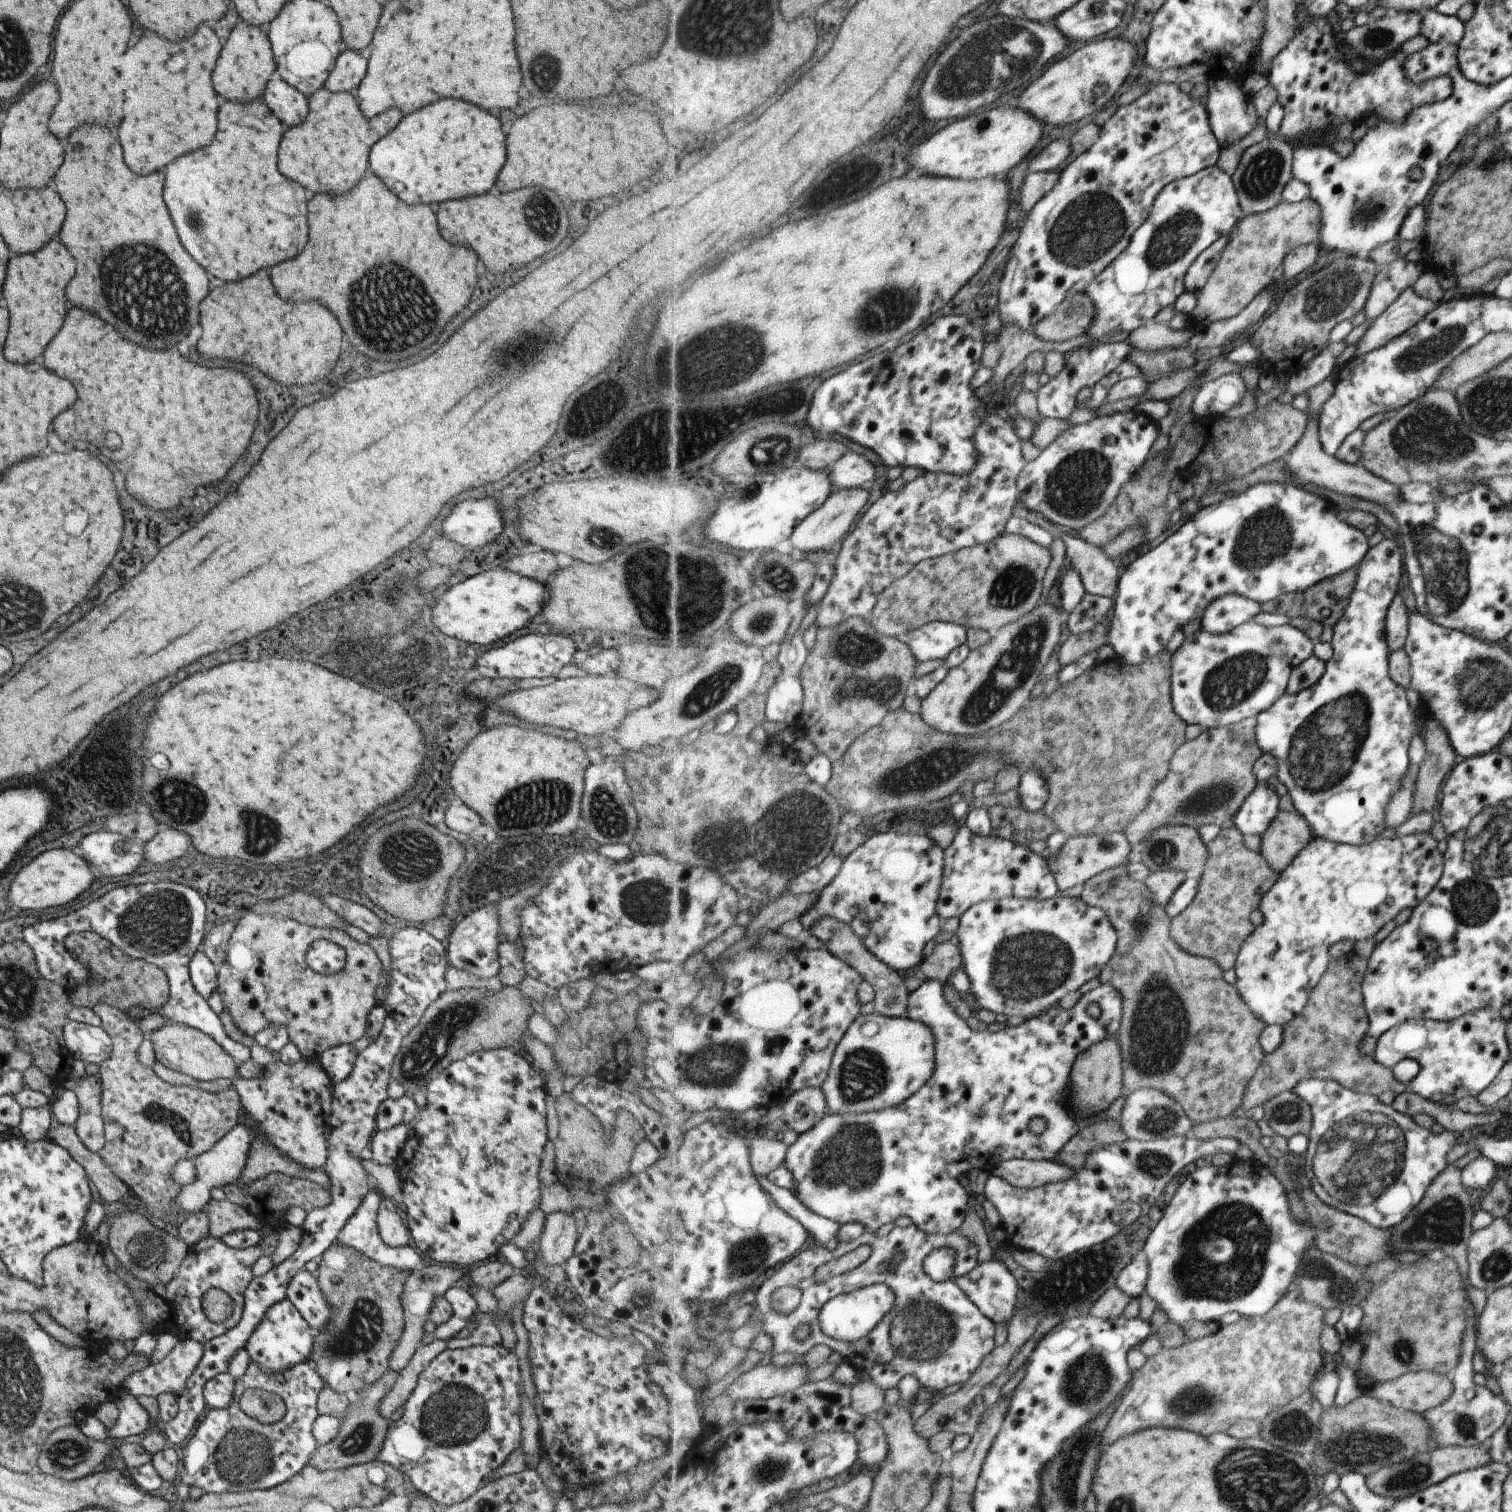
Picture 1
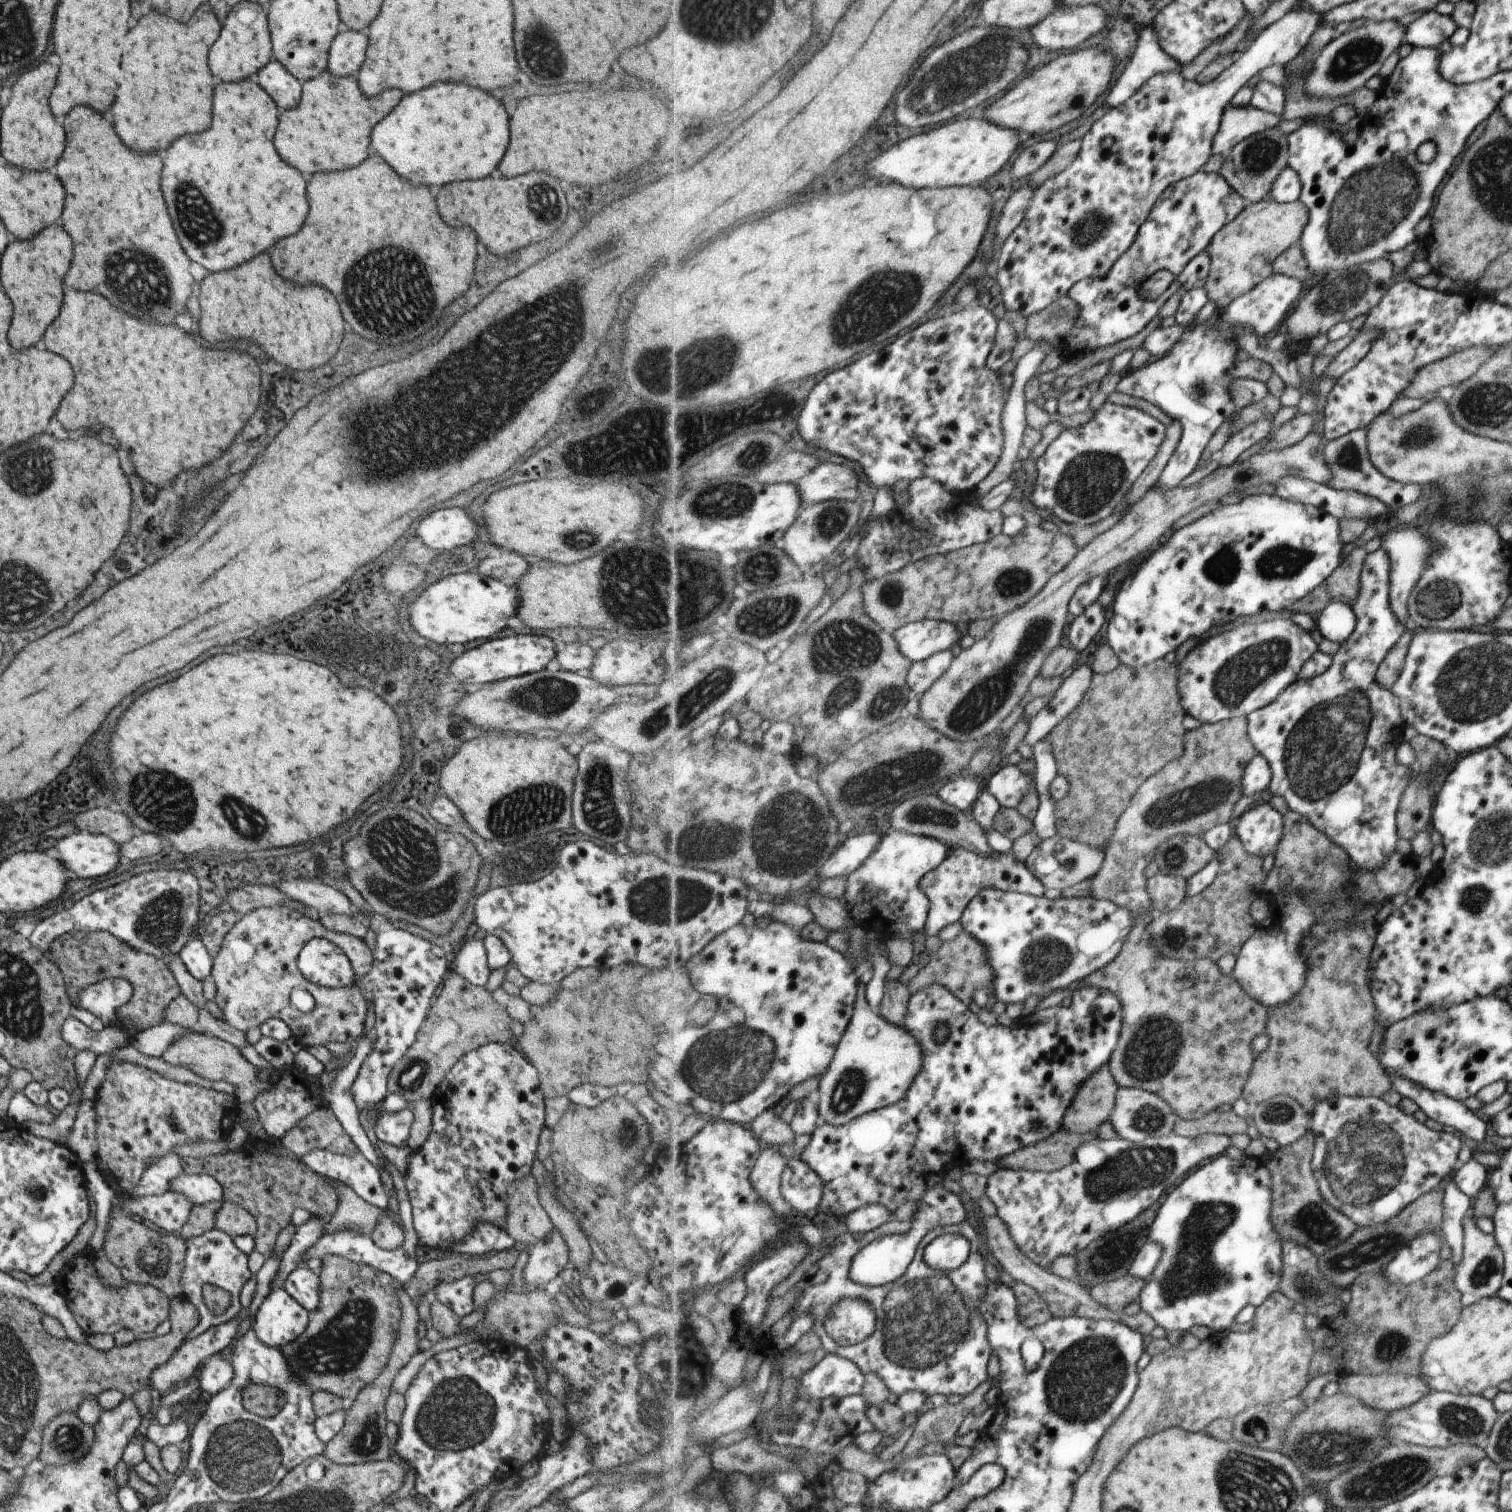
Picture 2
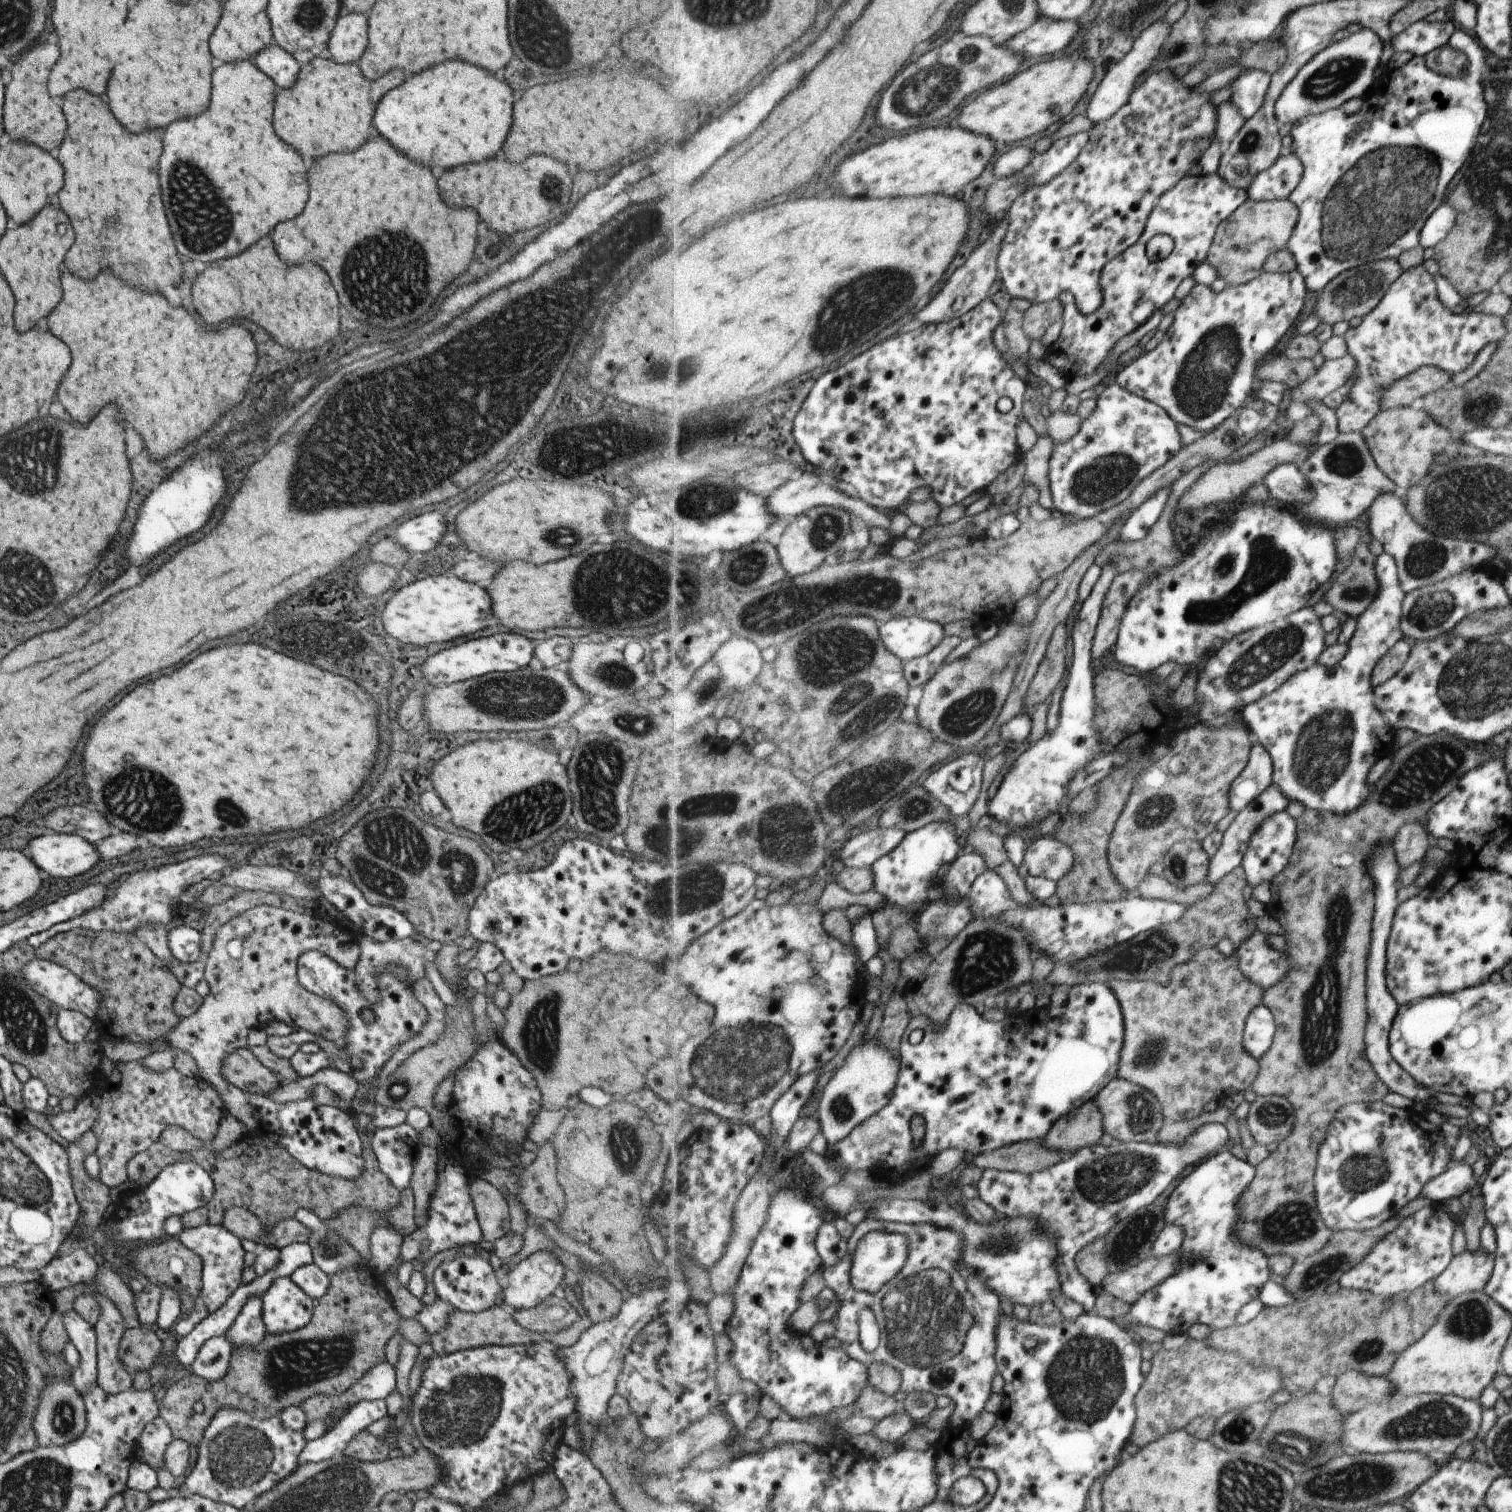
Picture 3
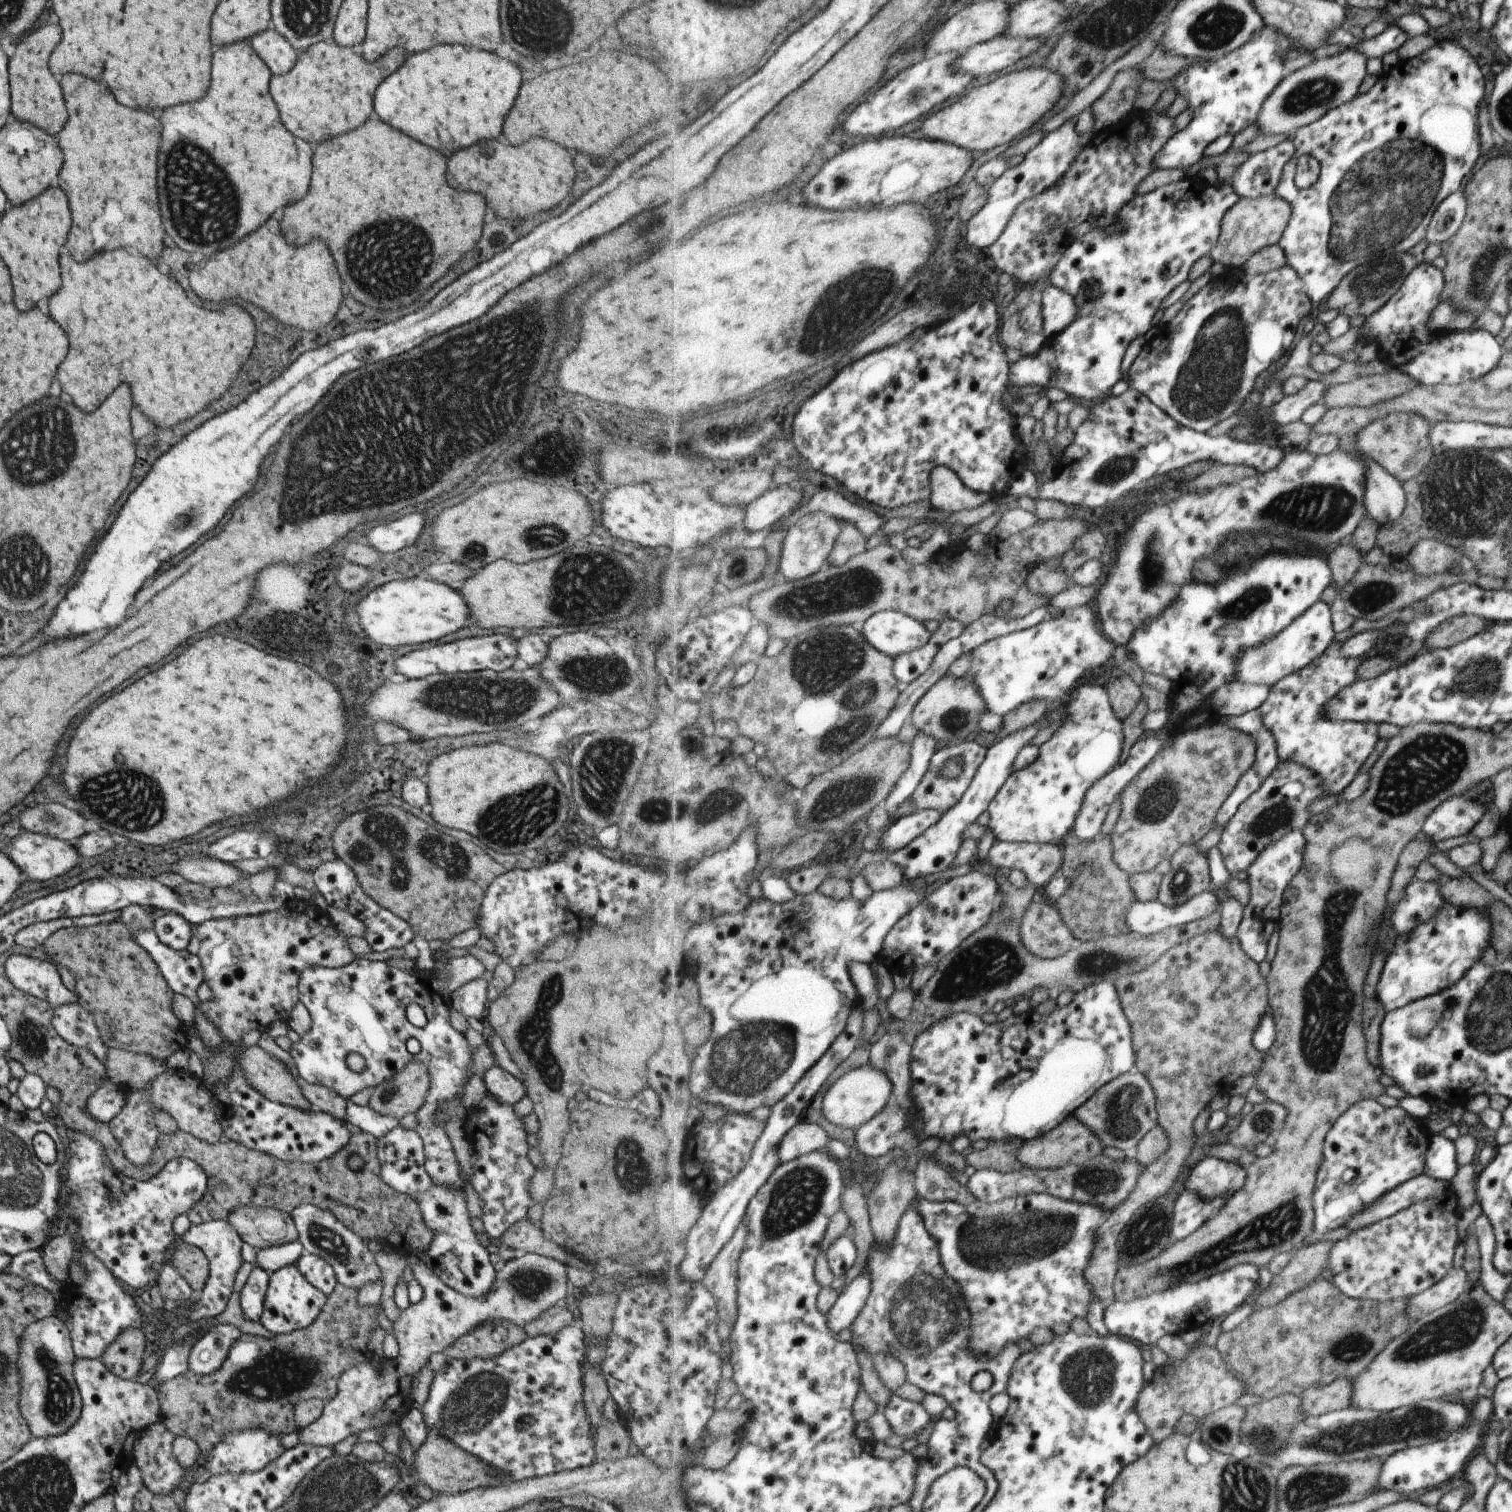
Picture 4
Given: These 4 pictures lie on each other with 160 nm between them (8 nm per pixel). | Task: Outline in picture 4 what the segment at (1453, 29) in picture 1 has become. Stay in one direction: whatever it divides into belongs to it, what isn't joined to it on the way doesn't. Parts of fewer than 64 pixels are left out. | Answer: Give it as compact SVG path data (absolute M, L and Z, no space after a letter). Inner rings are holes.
M1389 24L1383 32L1370 39L1355 38L1348 34L1346 26L1340 27L1332 34L1329 44L1335 43L1345 49L1351 49L1363 55L1365 59L1381 58L1397 50L1408 39L1408 36L1395 24Z

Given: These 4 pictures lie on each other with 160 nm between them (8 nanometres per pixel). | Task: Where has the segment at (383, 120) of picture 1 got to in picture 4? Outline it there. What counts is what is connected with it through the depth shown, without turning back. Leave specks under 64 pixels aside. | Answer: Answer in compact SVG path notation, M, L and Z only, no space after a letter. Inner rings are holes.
M321 41L311 45L305 51L298 51L296 61L289 74L277 76L269 80L269 94L273 102L277 104L279 120L283 122L285 130L289 130L293 136L305 140L305 142L323 142L325 138L333 138L337 134L345 134L347 130L357 128L367 120L371 114L371 96L377 84L393 74L405 60L403 50L389 50L383 54L377 62L367 64L359 55L357 49L352 47L340 47L335 42Z

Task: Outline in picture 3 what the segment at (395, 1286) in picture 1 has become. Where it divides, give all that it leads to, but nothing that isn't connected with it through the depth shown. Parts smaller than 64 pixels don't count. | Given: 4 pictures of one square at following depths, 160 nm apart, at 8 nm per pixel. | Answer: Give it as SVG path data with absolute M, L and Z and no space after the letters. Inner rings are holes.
M363 1266L347 1268L329 1274L329 1288L325 1295L315 1300L311 1320L303 1329L281 1334L266 1333L259 1344L232 1348L227 1372L216 1382L208 1383L195 1374L185 1374L177 1382L164 1382L165 1396L159 1407L160 1417L169 1426L172 1437L183 1440L187 1445L199 1446L203 1430L207 1428L213 1414L227 1406L245 1415L262 1420L273 1417L291 1406L298 1406L311 1396L323 1394L336 1399L345 1393L369 1368L384 1362L384 1347L397 1331L397 1314L391 1302L379 1286L379 1274L373 1268Z

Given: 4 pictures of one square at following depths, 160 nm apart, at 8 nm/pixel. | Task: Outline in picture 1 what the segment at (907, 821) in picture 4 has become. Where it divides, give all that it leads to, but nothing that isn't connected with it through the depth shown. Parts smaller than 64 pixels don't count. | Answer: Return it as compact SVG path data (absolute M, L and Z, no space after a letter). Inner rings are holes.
M842 855L827 857L821 864L791 879L785 892L795 896L803 893L819 893L840 873L846 858Z

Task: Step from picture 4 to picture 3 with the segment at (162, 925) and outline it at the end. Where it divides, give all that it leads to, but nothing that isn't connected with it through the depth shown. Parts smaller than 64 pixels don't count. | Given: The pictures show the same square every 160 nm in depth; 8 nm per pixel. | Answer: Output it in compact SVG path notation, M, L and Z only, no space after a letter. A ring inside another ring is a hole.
M188 925L176 926L167 930L167 948L179 962L196 962L199 954L199 932Z

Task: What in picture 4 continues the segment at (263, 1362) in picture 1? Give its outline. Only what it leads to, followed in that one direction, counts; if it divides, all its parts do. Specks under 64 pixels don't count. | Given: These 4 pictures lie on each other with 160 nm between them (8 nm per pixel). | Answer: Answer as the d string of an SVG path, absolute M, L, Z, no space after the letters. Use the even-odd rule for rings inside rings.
M293 1265L281 1267L268 1276L259 1322L265 1330L274 1335L305 1328L317 1318L325 1299L326 1296L311 1286Z

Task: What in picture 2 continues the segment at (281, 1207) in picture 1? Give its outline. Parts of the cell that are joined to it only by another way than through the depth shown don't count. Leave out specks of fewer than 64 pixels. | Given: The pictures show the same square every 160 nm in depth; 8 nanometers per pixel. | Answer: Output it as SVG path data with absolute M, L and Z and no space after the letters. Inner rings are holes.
M281 1150L279 1154L272 1154L267 1151L257 1151L255 1160L253 1160L253 1174L249 1174L249 1166L241 1168L237 1164L237 1151L219 1153L208 1157L185 1156L181 1159L182 1172L186 1175L204 1175L212 1176L222 1188L222 1200L229 1201L241 1208L244 1208L256 1220L257 1231L252 1235L254 1238L254 1250L259 1252L261 1256L267 1257L273 1248L275 1237L278 1232L290 1224L290 1215L297 1207L301 1207L309 1211L310 1215L328 1218L334 1213L336 1204L336 1194L333 1188L330 1188L329 1180L321 1178L317 1173L314 1173L309 1167L305 1166L299 1158L295 1158L291 1152Z

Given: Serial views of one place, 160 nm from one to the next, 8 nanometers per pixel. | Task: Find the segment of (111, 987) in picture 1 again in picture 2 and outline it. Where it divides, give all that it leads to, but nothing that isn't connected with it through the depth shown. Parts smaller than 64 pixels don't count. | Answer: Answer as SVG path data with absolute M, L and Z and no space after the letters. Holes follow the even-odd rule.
M69 931L59 935L51 944L47 959L61 971L67 996L73 1001L77 992L85 986L110 978L128 980L133 987L133 996L124 1005L116 1008L121 1022L131 1021L135 1033L163 1022L162 1010L180 994L177 981L163 959L136 951L107 931Z

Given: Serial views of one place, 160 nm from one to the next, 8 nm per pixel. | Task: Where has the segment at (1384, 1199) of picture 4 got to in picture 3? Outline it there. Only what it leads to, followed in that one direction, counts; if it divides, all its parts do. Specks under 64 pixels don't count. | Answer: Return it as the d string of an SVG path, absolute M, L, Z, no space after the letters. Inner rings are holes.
M1455 1162L1439 1176L1431 1178L1416 1198L1428 1199L1430 1202L1442 1202L1447 1198L1461 1196L1463 1192L1475 1192L1479 1185L1480 1178L1476 1179L1471 1172L1470 1166L1462 1162Z

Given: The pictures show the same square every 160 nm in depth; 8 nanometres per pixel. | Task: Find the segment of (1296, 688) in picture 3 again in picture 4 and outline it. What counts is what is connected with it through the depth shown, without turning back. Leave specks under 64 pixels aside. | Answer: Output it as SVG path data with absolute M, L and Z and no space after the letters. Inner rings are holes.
M1323 654L1312 665L1274 685L1271 696L1258 709L1265 726L1273 730L1277 738L1281 760L1293 760L1315 772L1321 778L1321 788L1326 796L1339 796L1343 792L1371 754L1371 746L1375 748L1377 742L1375 723L1335 722L1325 714L1327 702L1345 686L1358 680L1356 671L1359 664L1360 658L1332 658Z

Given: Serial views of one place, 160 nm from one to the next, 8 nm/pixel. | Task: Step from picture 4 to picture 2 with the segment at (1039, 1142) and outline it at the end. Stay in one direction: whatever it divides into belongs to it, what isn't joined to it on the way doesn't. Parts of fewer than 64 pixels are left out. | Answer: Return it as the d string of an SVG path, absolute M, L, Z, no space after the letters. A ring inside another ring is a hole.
M1110 1063L1104 1064L1098 1073L1093 1073L1081 1085L1072 1105L1066 1112L1063 1129L1076 1133L1091 1132L1091 1130L1097 1131L1105 1120L1110 1120L1112 1112L1116 1108L1116 1096L1120 1087L1112 1073Z

